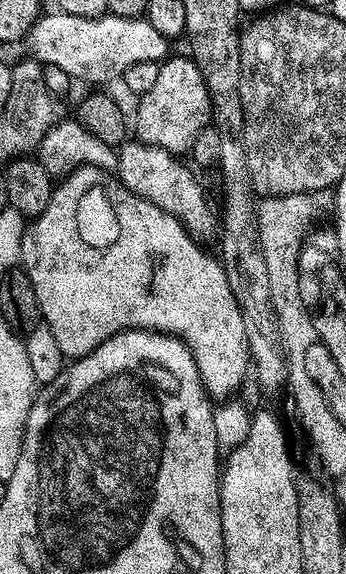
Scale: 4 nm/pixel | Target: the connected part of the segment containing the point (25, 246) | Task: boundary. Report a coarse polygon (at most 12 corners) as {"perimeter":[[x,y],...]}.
{"perimeter":[[103,166],[25,226],[19,266],[69,359],[123,331],[250,375],[224,264]]}

